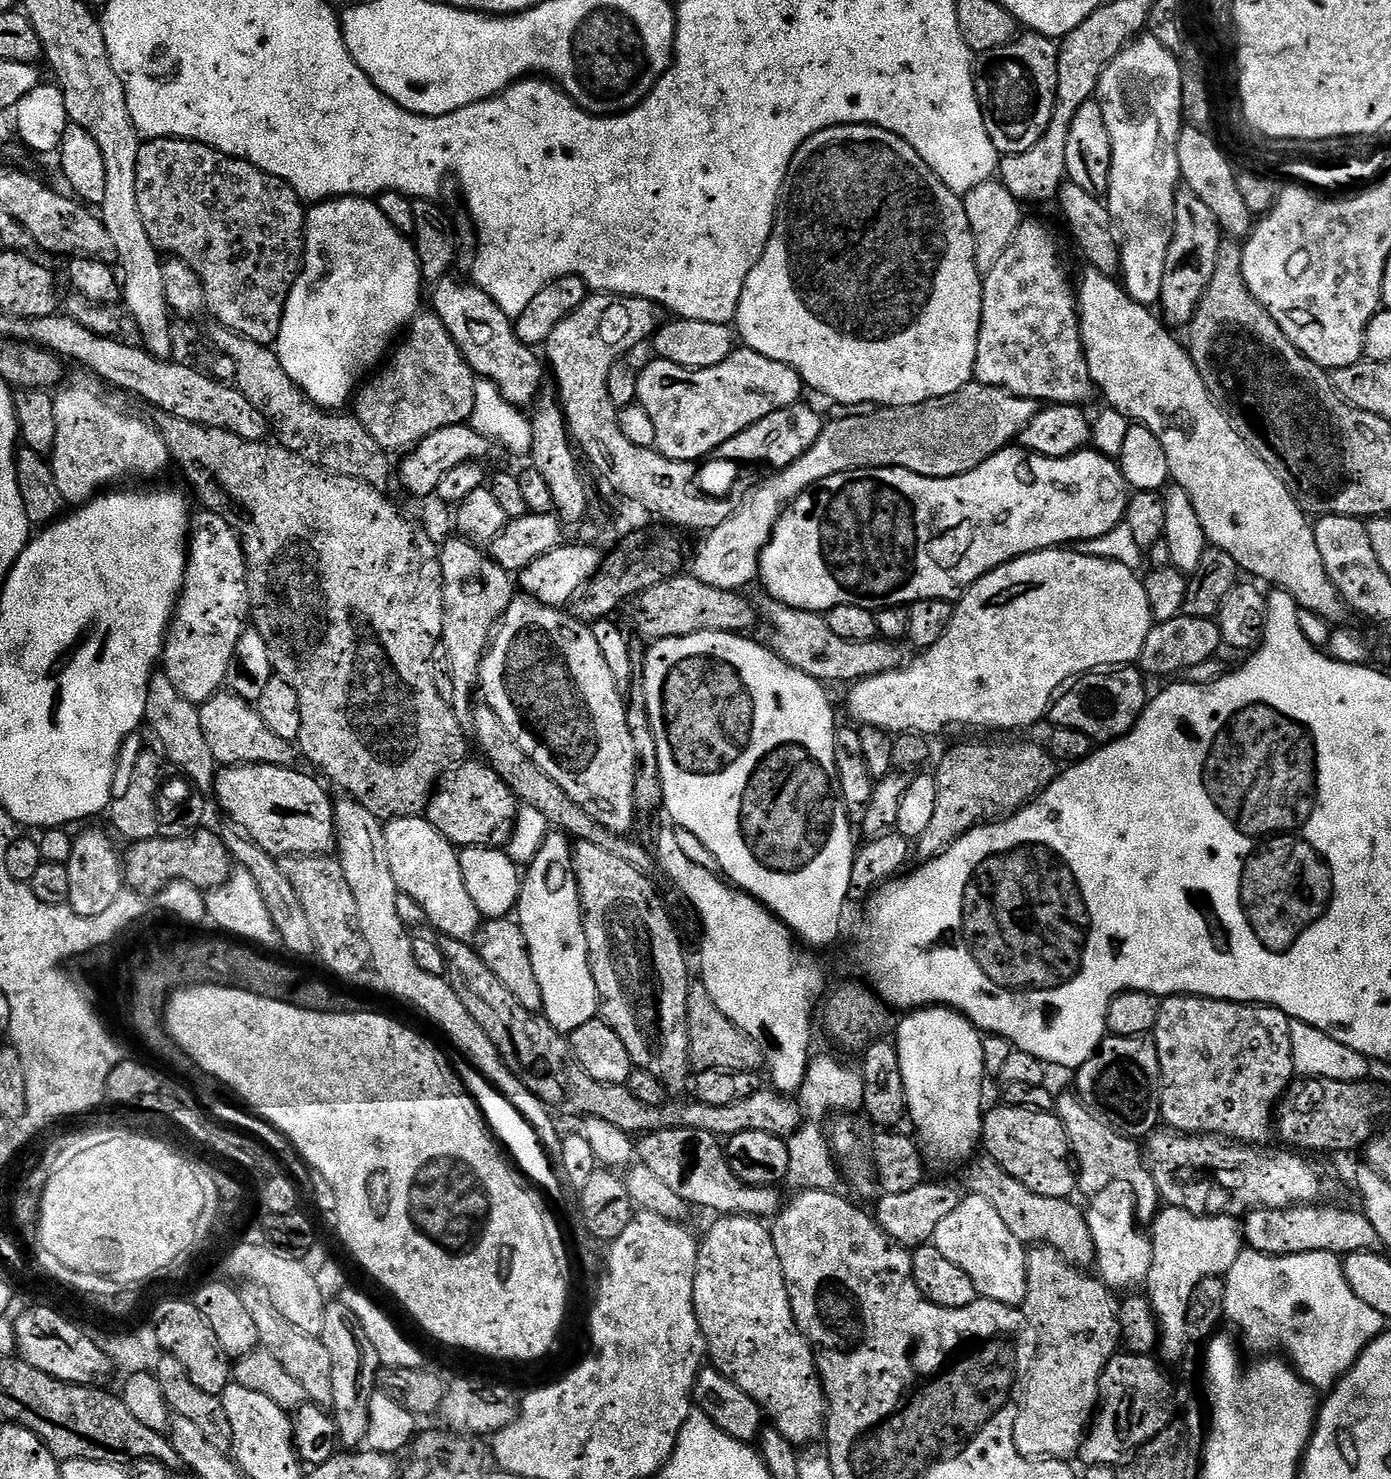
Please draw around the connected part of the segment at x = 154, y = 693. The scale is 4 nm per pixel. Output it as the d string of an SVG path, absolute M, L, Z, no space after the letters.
M162 670L153 672L148 683L144 724L156 735L155 743L162 749L167 763L173 764L193 789L205 794L211 793L216 782L218 765L214 754L210 754L206 734L202 734L199 707L182 698L174 682L170 682L170 678Z

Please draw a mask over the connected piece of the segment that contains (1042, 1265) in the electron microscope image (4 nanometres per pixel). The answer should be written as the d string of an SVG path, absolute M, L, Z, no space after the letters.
M1032 1246L1026 1255L1028 1285L1022 1311L1034 1333L1034 1355L1023 1377L1018 1407L1012 1418L1014 1442L1020 1454L1030 1460L1071 1461L1084 1443L1090 1413L1097 1405L1102 1370L1108 1365L1108 1359L1118 1352L1118 1304L1112 1301L1113 1293L1103 1280L1066 1262L1053 1248Z

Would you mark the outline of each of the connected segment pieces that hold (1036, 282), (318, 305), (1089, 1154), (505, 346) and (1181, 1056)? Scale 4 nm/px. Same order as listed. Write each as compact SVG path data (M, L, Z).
M1025 219L1014 234L1006 254L998 258L994 270L983 273L982 314L976 351L974 380L1003 390L1009 396L1038 400L1045 405L1087 405L1094 393L1090 370L1086 366L1084 347L1080 341L1080 309L1074 280L1064 269L1060 244L1056 236L1040 220Z
M342 196L311 205L306 212L304 263L288 296L274 345L282 370L321 410L343 409L340 407L353 399L361 381L389 355L394 341L421 311L420 284L415 243L386 222L386 214L375 199Z
M1075 1091L1059 1093L1056 1096L1056 1110L1054 1115L1060 1119L1062 1126L1068 1135L1068 1146L1075 1163L1078 1165L1078 1180L1081 1185L1084 1184L1091 1190L1105 1188L1108 1184L1121 1183L1128 1184L1134 1198L1136 1199L1136 1219L1141 1225L1151 1225L1155 1220L1158 1209L1161 1207L1160 1192L1156 1189L1154 1178L1148 1172L1148 1165L1145 1157L1142 1155L1142 1148L1135 1144L1135 1139L1123 1136L1122 1133L1116 1132L1109 1124L1104 1124L1092 1113L1086 1105L1082 1103L1080 1097Z
M452 279L435 281L431 311L439 316L450 338L454 338L458 350L479 379L494 382L506 402L516 408L524 410L527 409L527 404L528 407L535 405L542 392L540 387L544 384L544 376L546 380L546 368L541 357L539 360L532 353L535 351L521 342L513 317L504 313L494 298L490 298L490 294L477 288L475 283L463 284L463 279Z
M1169 996L1167 999L1161 1003L1160 1013L1158 1014L1158 1022L1156 1023L1156 1031L1154 1033L1154 1043L1156 1049L1158 1050L1158 1058L1160 1059L1160 1115L1162 1117L1163 1123L1165 1124L1173 1133L1176 1134L1219 1134L1224 1138L1231 1138L1236 1142L1243 1142L1249 1146L1260 1146L1265 1142L1264 1139L1269 1135L1273 1135L1274 1128L1274 1113L1281 1100L1284 1099L1286 1093L1293 1087L1294 1079L1297 1075L1296 1067L1294 1066L1294 1058L1292 1057L1292 1047L1290 1046L1290 1021L1288 1016L1281 1008L1270 1008L1267 1006L1261 1006L1258 1004L1233 1004L1231 1000L1210 1000L1203 996Z

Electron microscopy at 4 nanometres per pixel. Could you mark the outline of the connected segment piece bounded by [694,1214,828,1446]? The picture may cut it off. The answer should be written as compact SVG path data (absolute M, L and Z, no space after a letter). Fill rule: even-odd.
M724 1214L708 1233L704 1240L699 1241L696 1254L696 1273L694 1274L694 1310L698 1318L698 1326L704 1335L706 1345L706 1356L711 1367L718 1369L723 1376L730 1378L754 1402L758 1402L761 1412L770 1421L771 1427L780 1431L785 1438L797 1446L812 1446L816 1439L823 1437L826 1432L826 1421L828 1419L828 1399L824 1397L824 1383L820 1381L820 1371L816 1368L816 1355L812 1347L808 1345L808 1339L800 1332L796 1319L790 1306L790 1298L786 1290L786 1278L782 1274L782 1262L778 1262L778 1250L774 1250L774 1238L769 1225L761 1222L754 1216L737 1216L735 1214Z

